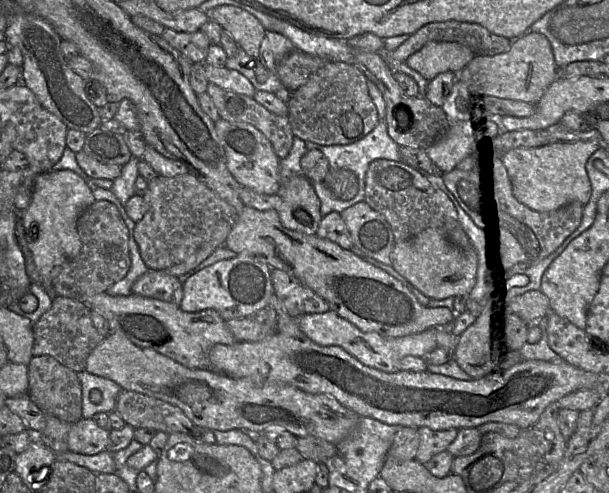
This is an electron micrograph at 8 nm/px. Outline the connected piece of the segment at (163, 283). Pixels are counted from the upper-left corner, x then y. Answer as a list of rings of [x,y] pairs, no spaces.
[[[148,269],[133,283],[131,292],[178,306],[183,298],[182,283],[166,270]]]

